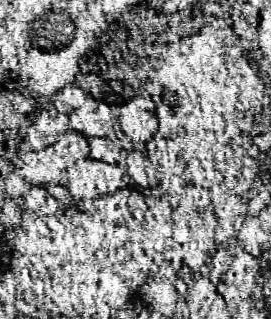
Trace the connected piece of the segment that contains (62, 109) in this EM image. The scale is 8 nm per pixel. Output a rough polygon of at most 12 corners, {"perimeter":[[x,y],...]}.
{"perimeter":[[69,85],[53,95],[57,113],[71,115],[85,93]]}

